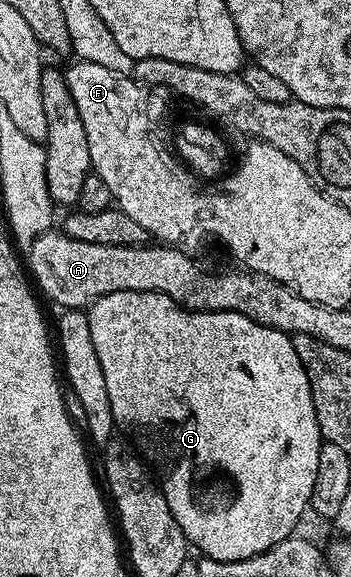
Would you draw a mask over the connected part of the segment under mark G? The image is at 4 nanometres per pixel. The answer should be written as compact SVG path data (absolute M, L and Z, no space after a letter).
M114 291L110 295L102 295L92 302L87 310L89 319L90 337L93 339L94 351L102 365L103 378L106 379L107 394L110 399L110 411L113 413L113 419L117 426L120 425L133 437L135 448L142 454L143 460L158 474L158 484L162 488L165 495L166 503L169 504L170 513L176 520L178 527L185 533L187 544L194 550L201 549L199 552L210 559L218 559L219 561L241 561L242 559L250 559L262 555L270 547L274 547L278 543L282 543L287 537L293 536L297 532L296 524L300 521L304 509L309 508L312 492L314 491L314 479L318 479L318 451L322 444L318 419L315 417L314 399L311 397L310 379L307 377L306 367L302 365L301 359L295 351L292 337L287 333L278 331L274 327L266 327L262 323L258 323L254 319L250 319L246 315L238 315L237 313L198 313L191 309L186 309L179 305L172 297L167 297L164 293L143 293L142 291Z

